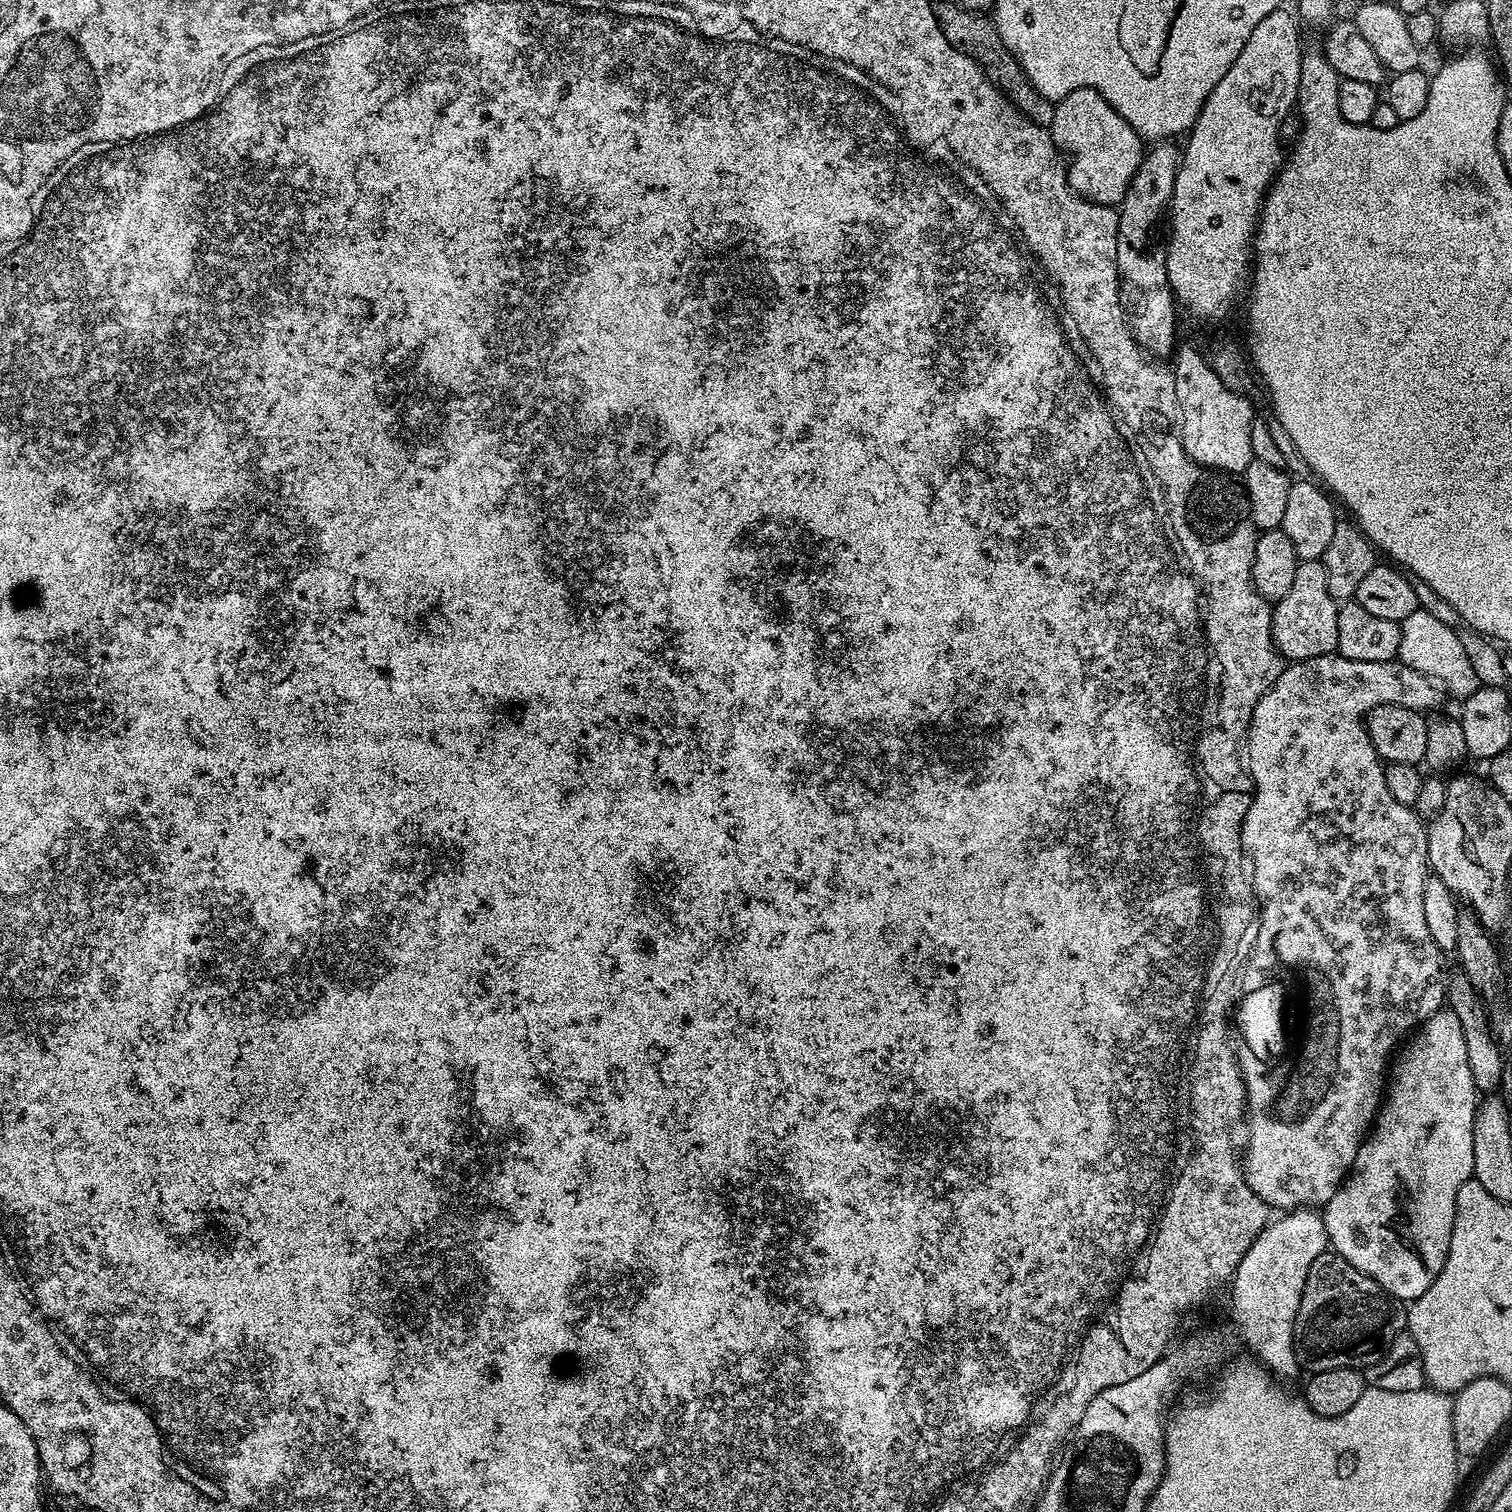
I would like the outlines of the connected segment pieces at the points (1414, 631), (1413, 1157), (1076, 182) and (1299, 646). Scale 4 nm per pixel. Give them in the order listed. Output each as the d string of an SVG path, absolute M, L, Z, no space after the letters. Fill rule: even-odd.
M1416 609L1413 614L1400 622L1400 642L1397 659L1420 673L1440 683L1457 700L1474 694L1482 686L1470 658L1463 649L1461 638L1455 627L1437 620L1430 612ZM1451 691L1451 692L1450 692Z
M1450 1010L1435 1012L1429 1020L1425 1020L1407 1037L1406 1043L1408 1045L1405 1048L1403 1045L1399 1049L1398 1055L1391 1065L1390 1079L1386 1084L1386 1095L1380 1105L1380 1111L1377 1112L1375 1121L1364 1143L1361 1144L1344 1183L1340 1185L1334 1198L1330 1198L1322 1208L1331 1251L1341 1256L1346 1262L1350 1262L1350 1266L1354 1266L1362 1274L1374 1278L1374 1282L1378 1282L1378 1286L1382 1286L1382 1290L1386 1290L1395 1300L1401 1302L1411 1302L1417 1300L1422 1294L1426 1294L1426 1290L1430 1290L1434 1278L1438 1278L1448 1257L1450 1234L1454 1230L1456 1195L1468 1180L1473 1179L1474 1122L1478 1107L1478 1093L1474 1086L1474 1078L1470 1074L1470 1062L1466 1062L1466 1038L1462 1038L1462 1022L1458 1022L1458 1018L1453 1012Z
M1079 88L1066 94L1066 98L1055 101L1050 131L1052 140L1056 143L1056 151L1066 157L1066 175L1073 192L1096 204L1119 205L1146 151L1145 141L1132 129L1130 122L1126 122L1126 118L1122 118L1114 110L1114 106L1106 102L1106 98L1102 98L1102 94L1098 94L1093 88Z
M1323 559L1299 561L1294 570L1294 583L1286 598L1275 601L1272 610L1272 641L1285 661L1309 660L1331 656L1338 646L1338 601L1326 586Z

